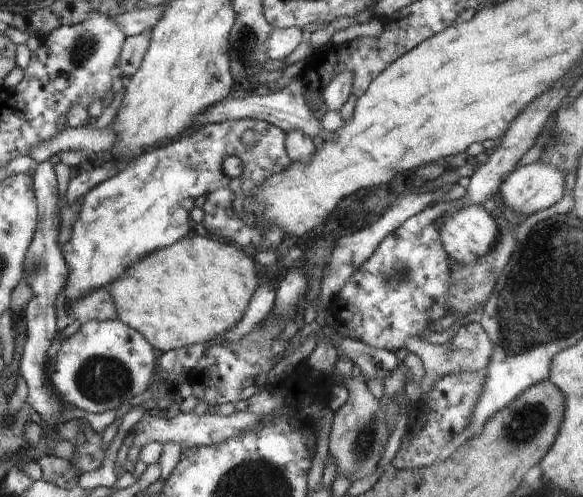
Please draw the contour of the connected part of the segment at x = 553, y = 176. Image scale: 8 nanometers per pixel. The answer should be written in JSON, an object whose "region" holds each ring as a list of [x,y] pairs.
{"region":[[[536,161],[526,166],[518,166],[515,172],[511,172],[499,188],[503,203],[511,211],[525,217],[541,212],[556,204],[565,192],[565,174],[562,170],[555,168],[553,164]]]}

